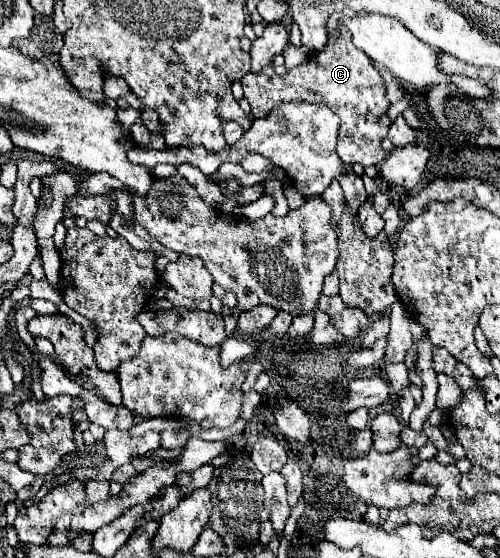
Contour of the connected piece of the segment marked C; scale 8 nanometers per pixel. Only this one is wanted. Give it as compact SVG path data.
M340 26L340 38L328 38L322 52L310 54L304 64L288 70L286 76L277 75L272 66L268 66L260 72L248 72L242 78L242 88L254 118L264 118L272 108L290 100L328 106L340 116L338 156L348 164L378 166L386 158L386 152L380 146L390 126L390 118L386 116L390 102L384 96L384 80L370 58L352 44L352 34L344 26Z

